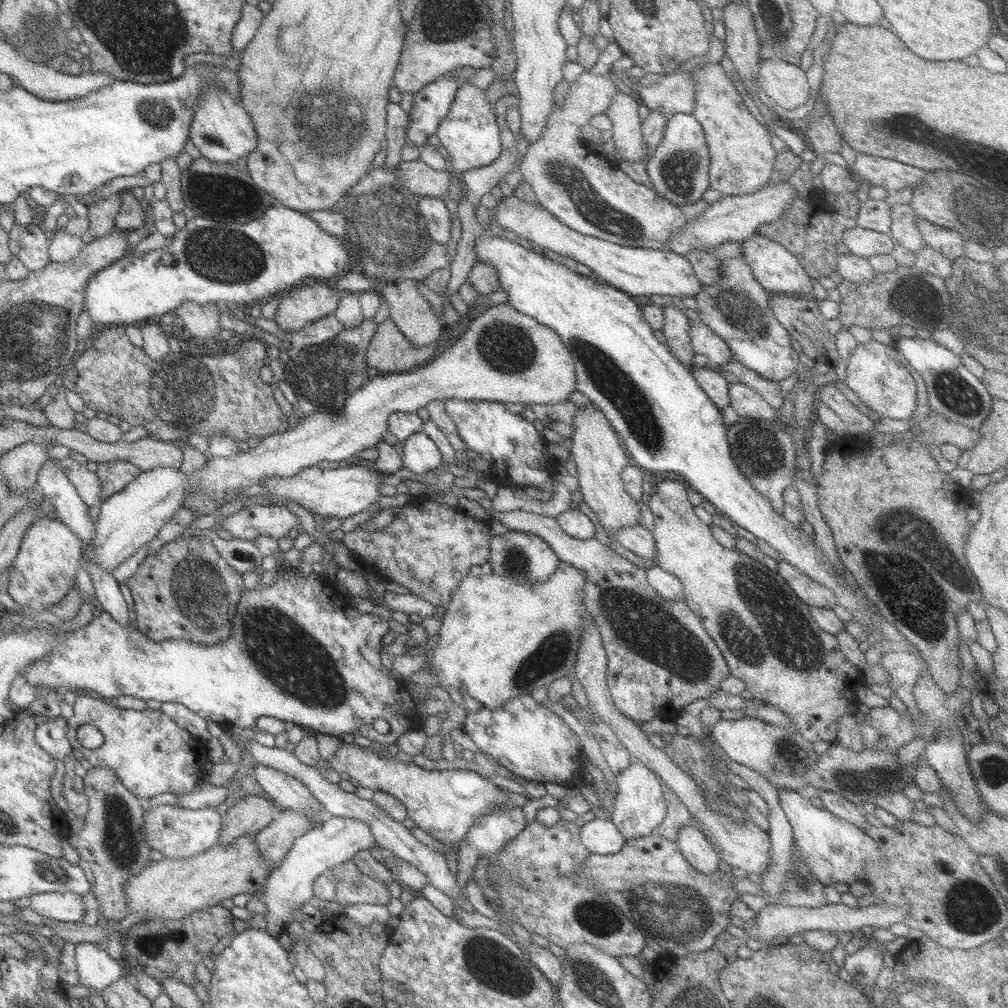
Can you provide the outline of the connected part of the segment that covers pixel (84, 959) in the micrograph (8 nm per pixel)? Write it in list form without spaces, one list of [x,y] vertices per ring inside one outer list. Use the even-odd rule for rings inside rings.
[[[78,943],[75,945],[75,963],[78,985],[103,990],[124,976],[128,969],[126,962],[120,962],[108,955],[96,943]]]

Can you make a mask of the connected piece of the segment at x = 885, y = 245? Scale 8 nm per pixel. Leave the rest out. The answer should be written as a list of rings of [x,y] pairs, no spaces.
[[[856,226],[844,232],[842,244],[846,245],[852,255],[868,259],[872,256],[891,255],[894,241],[890,234]]]

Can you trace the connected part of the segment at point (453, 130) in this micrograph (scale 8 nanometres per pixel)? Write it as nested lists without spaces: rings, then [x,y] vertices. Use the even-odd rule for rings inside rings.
[[[467,81],[460,84],[448,114],[440,121],[435,132],[436,138],[450,154],[446,167],[458,176],[471,168],[492,164],[502,151],[495,108],[490,105],[484,90],[476,88]]]

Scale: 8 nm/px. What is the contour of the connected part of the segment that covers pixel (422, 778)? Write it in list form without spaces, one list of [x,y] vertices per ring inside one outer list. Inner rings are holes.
[[[357,744],[340,746],[338,752],[327,760],[329,770],[337,772],[342,780],[356,787],[394,795],[405,807],[415,824],[444,846],[458,845],[466,832],[476,824],[476,817],[510,801],[500,799],[501,789],[476,772],[453,769],[444,765],[439,770],[424,770],[414,763],[400,762],[394,758],[379,757],[374,750],[364,749]]]

